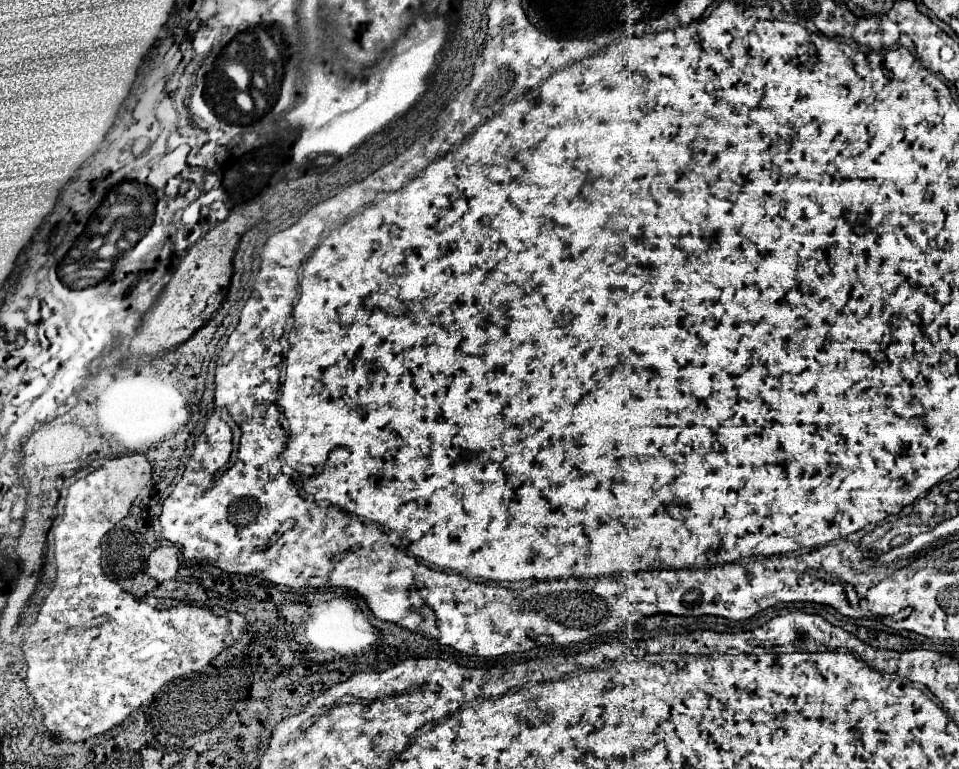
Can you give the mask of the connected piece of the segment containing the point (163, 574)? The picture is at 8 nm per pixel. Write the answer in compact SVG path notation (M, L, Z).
M160 546L150 552L146 560L146 572L156 580L170 580L178 572L178 548L176 546Z

